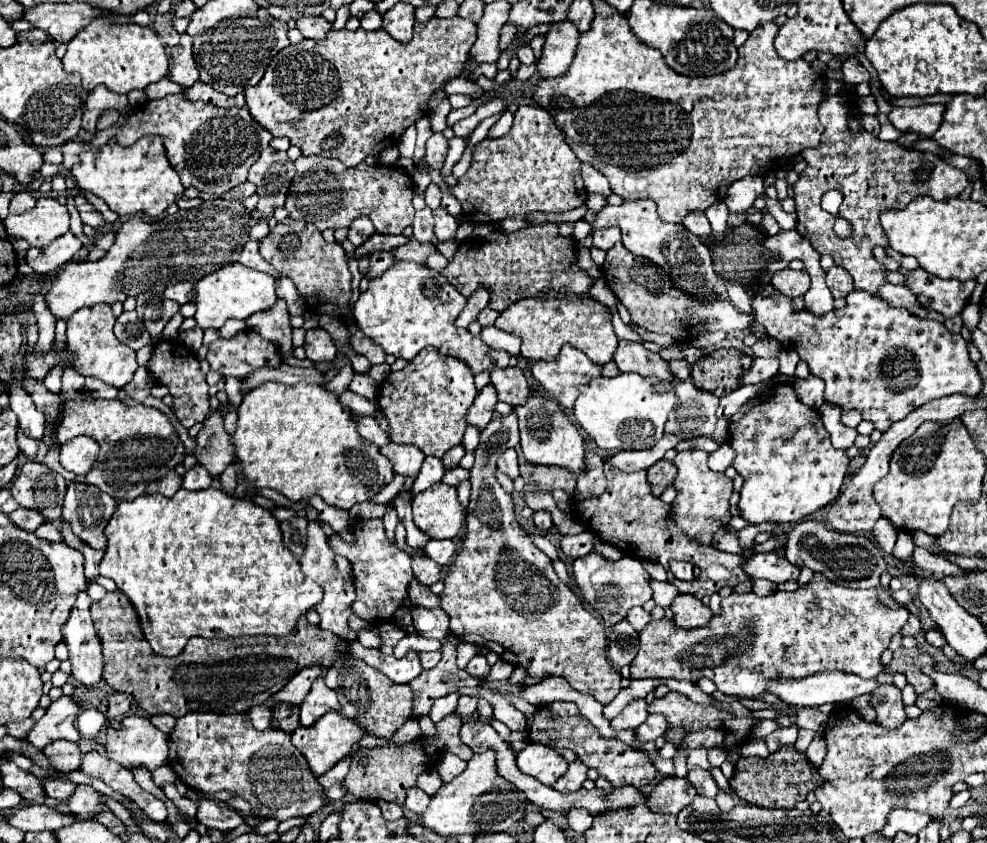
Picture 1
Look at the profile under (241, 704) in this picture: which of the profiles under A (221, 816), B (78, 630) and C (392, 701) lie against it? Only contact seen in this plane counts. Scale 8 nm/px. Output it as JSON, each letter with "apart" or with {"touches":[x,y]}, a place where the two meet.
{"A":"apart","B":{"touches":[99,641]},"C":{"touches":[333,663]}}

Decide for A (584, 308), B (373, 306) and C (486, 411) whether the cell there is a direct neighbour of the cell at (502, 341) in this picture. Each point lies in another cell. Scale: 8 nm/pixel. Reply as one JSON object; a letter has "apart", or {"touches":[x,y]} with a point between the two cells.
{"A":{"touches":[511,334]},"B":{"touches":[494,348]},"C":"apart"}

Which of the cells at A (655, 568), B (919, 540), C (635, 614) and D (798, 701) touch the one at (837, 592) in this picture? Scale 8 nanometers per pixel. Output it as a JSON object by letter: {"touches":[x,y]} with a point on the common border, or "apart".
{"A":"apart","B":"apart","C":{"touches":[644,626]},"D":{"touches":[819,672]}}

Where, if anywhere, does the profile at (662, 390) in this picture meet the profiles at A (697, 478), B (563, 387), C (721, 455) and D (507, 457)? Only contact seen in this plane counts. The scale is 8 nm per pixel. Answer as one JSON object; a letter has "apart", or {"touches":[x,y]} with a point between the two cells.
{"A":"apart","B":{"touches":[578,393]},"C":"apart","D":"apart"}

